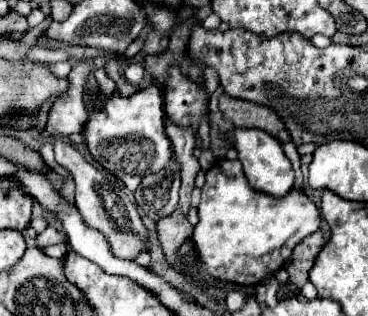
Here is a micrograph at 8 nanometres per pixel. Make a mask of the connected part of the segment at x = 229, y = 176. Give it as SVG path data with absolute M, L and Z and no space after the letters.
M220 159L208 173L198 205L200 221L194 227L192 241L208 273L240 287L258 285L286 265L292 249L308 235L318 231L320 211L304 191L290 191L282 199L264 195L248 185L240 161Z

